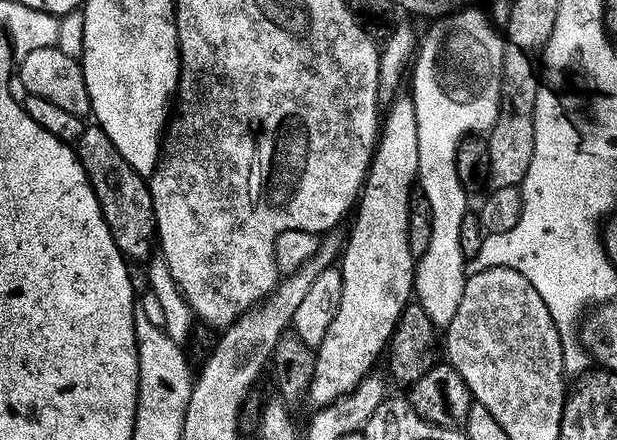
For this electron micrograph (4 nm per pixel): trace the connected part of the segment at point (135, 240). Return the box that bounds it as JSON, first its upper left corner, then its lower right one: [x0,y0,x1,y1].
[74,124,158,264]

